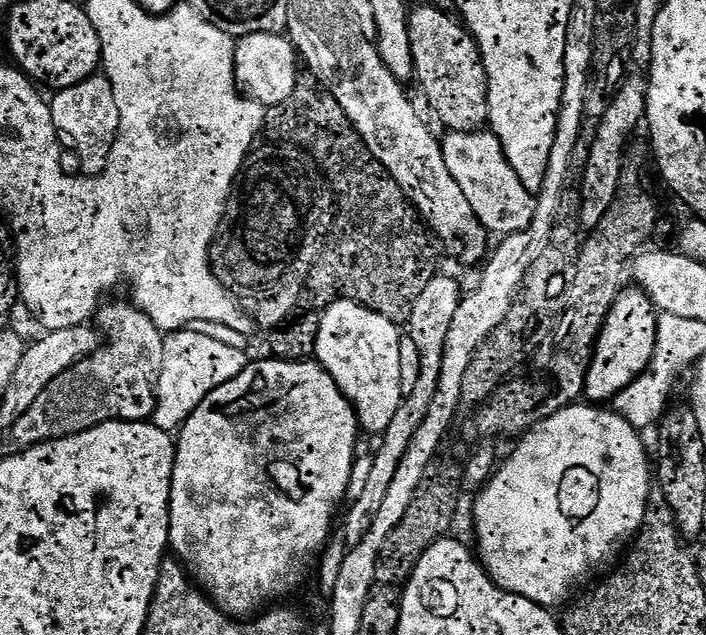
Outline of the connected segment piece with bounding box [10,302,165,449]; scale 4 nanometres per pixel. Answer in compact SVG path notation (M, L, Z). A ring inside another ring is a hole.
M101 303L94 324L106 343L95 354L79 360L70 370L58 374L34 406L18 418L10 430L21 449L44 444L48 440L82 434L111 420L151 421L156 415L156 387L162 374L162 350L165 333L155 328L139 308L124 304Z

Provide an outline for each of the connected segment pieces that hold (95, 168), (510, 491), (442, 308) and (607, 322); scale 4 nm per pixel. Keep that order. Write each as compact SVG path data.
M97 74L69 88L61 88L50 100L52 125L61 149L76 155L79 171L84 174L99 174L108 164L112 147L118 134L118 102L107 75Z
M577 402L519 437L508 461L495 469L492 479L475 497L475 547L486 575L500 588L549 610L555 609L555 604L567 605L577 593L599 581L640 531L650 503L648 495L654 492L654 472L640 436L617 412Z
M437 274L432 277L430 286L422 290L418 302L414 302L414 310L410 314L406 328L410 330L410 339L414 346L418 346L418 383L414 390L410 390L401 399L398 406L398 414L390 426L379 437L380 445L376 448L376 457L364 476L364 485L356 496L356 501L348 508L344 516L344 529L342 535L345 545L354 546L362 542L362 538L370 530L370 524L378 515L378 509L386 499L390 491L390 482L394 482L394 473L398 471L398 462L402 462L402 454L406 454L406 446L410 446L410 440L414 434L418 434L418 426L426 418L426 410L430 410L430 402L434 402L434 390L438 390L438 374L442 370L442 352L446 346L446 334L450 334L450 322L454 322L454 314L458 310L462 299L462 291L448 276Z
M632 286L621 291L610 314L604 320L600 336L596 340L596 349L592 352L584 387L584 396L589 401L611 402L647 370L650 358L654 358L657 315L657 309L652 307L652 299L639 288Z

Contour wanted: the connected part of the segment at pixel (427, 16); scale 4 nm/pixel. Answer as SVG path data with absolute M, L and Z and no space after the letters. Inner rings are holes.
M422 6L411 9L408 18L410 46L414 58L415 83L420 83L432 112L445 124L448 132L479 132L488 124L488 75L480 57L480 47L472 33L464 27L455 15L443 12L442 9Z

